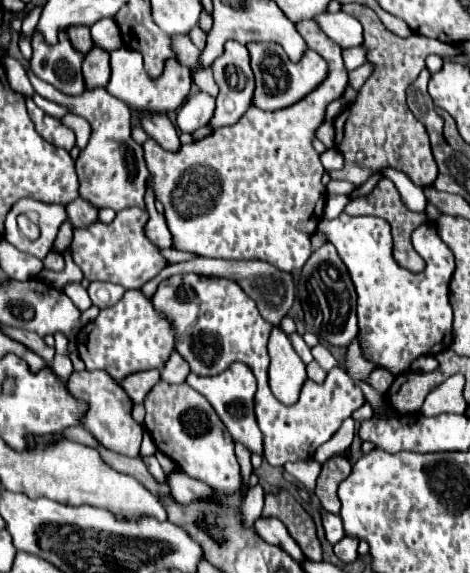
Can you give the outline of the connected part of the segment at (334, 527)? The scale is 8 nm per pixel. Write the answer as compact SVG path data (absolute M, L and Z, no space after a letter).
M319 509L319 515L321 515L321 521L323 521L323 529L325 529L325 537L331 545L339 543L345 533L343 533L343 525L341 525L341 517L339 515L331 515L327 513L325 509Z

